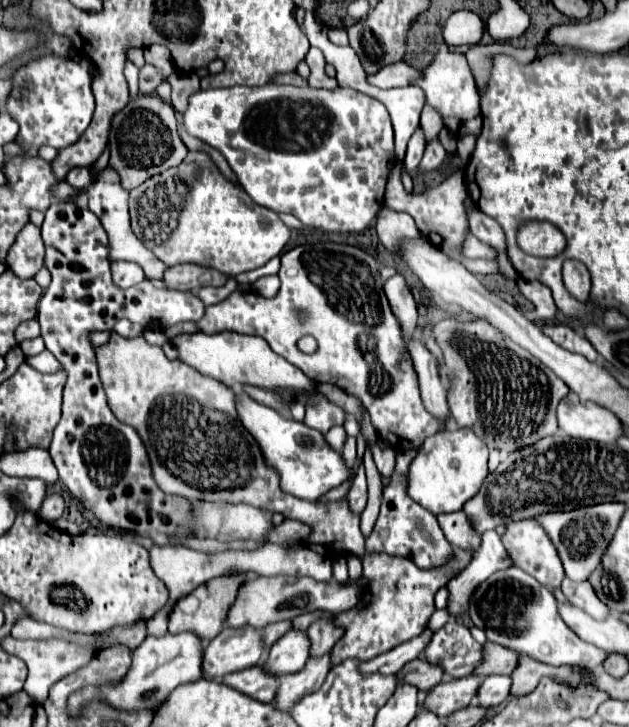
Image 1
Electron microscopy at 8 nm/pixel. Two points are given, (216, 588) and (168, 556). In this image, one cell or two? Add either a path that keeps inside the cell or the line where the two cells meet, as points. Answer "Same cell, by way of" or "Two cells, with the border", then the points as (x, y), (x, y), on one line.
Two cells, with the border (182, 599), (182, 596), (189, 595), (191, 591), (194, 591), (194, 588), (209, 582), (211, 579), (224, 575), (240, 574)

